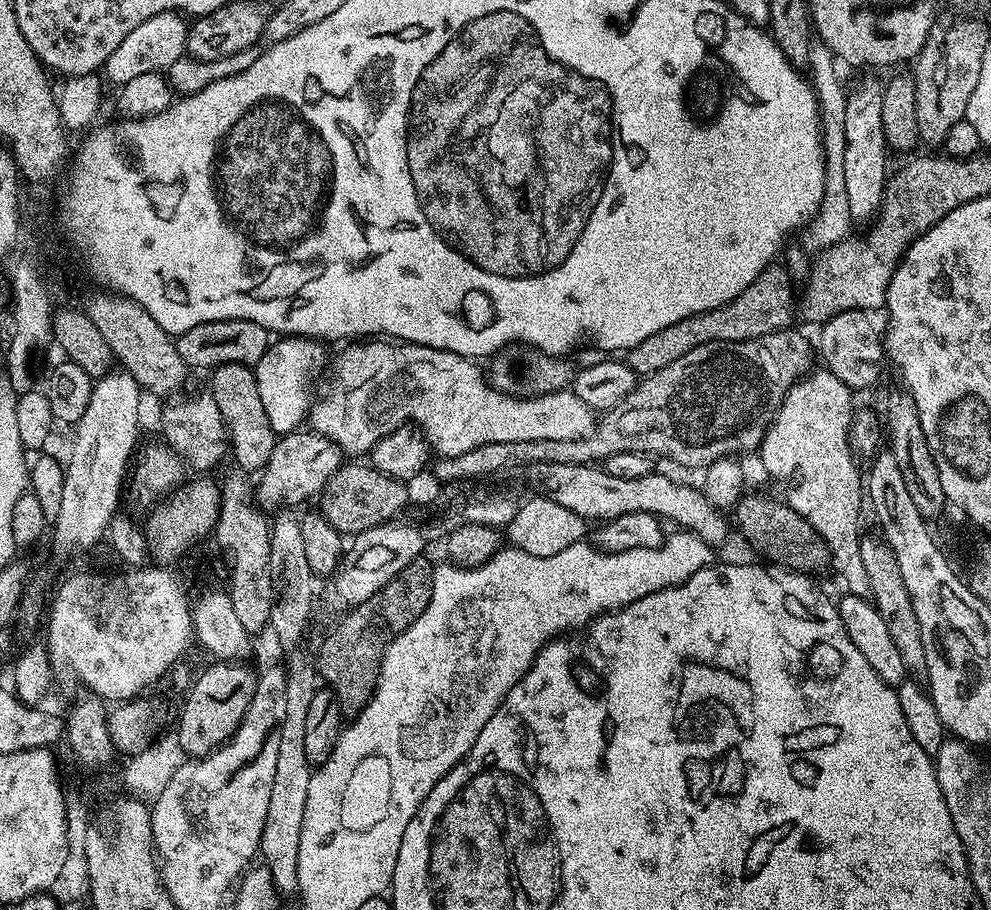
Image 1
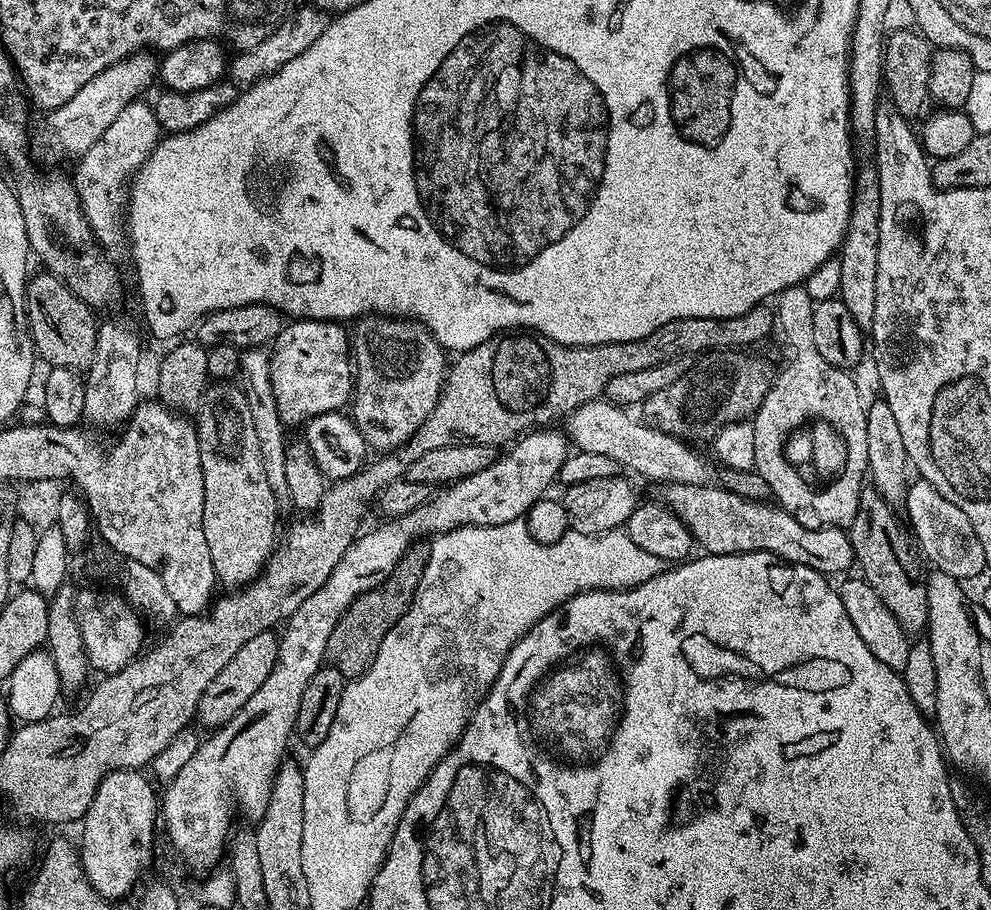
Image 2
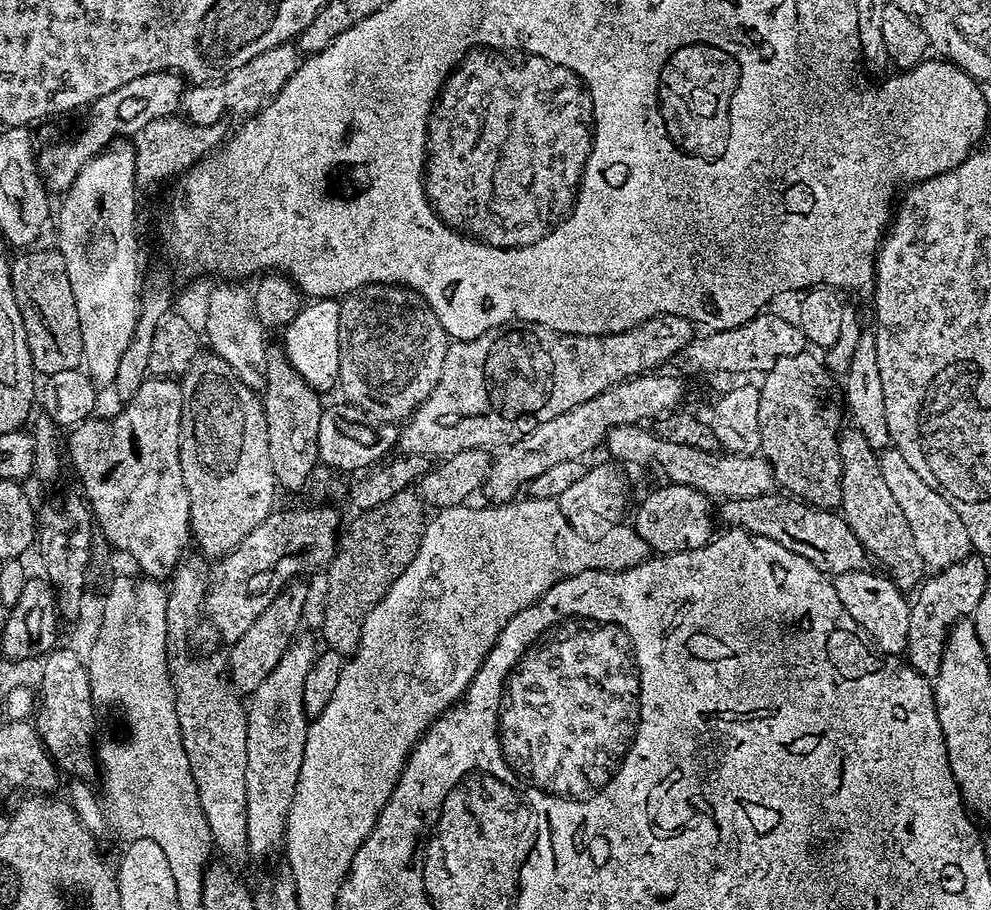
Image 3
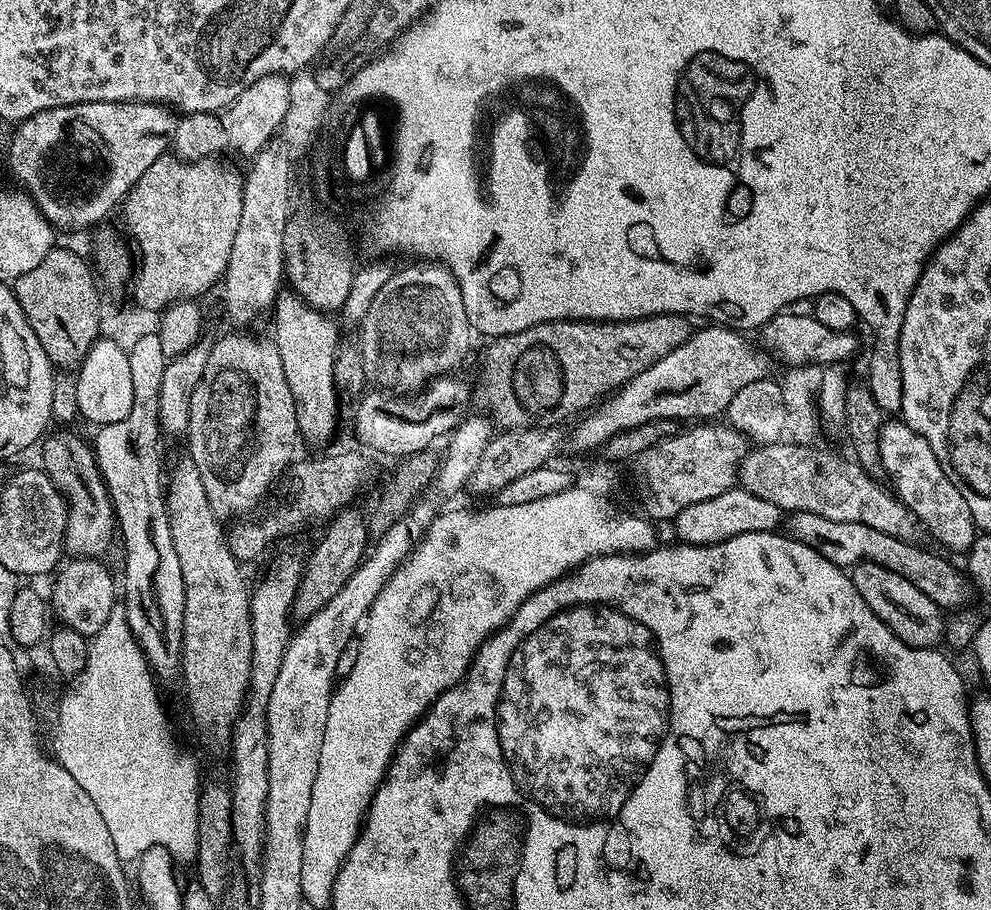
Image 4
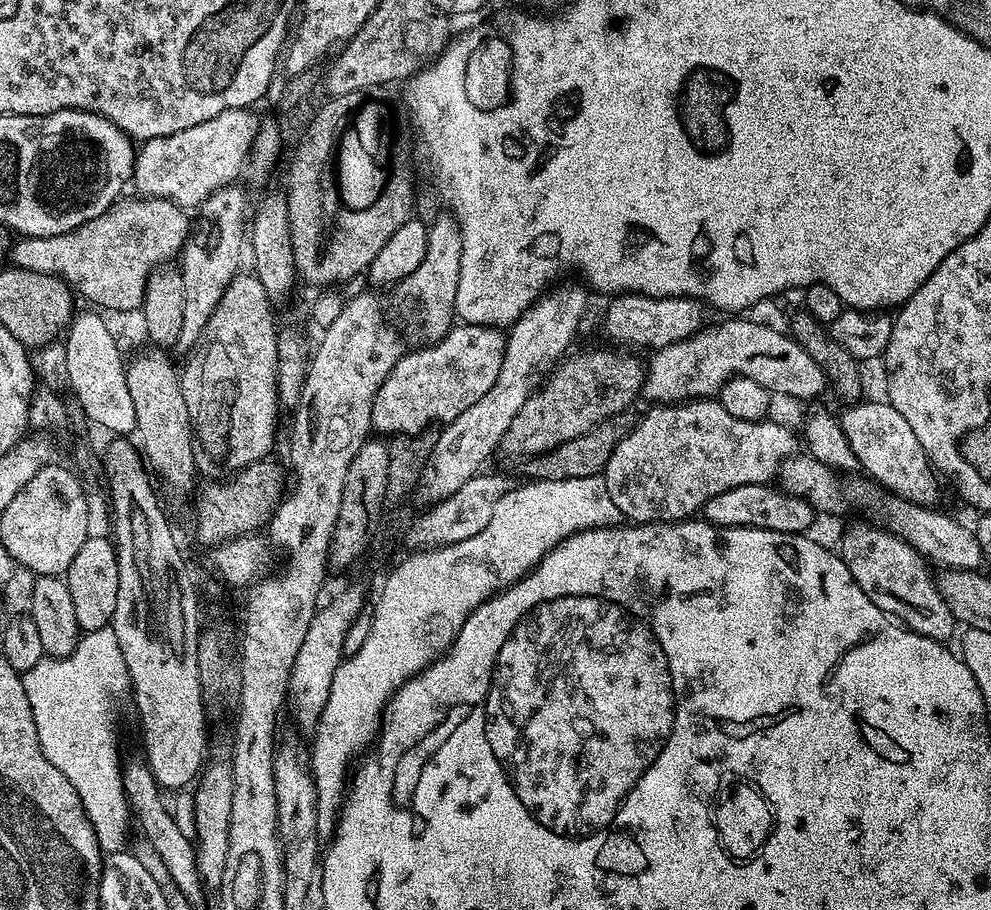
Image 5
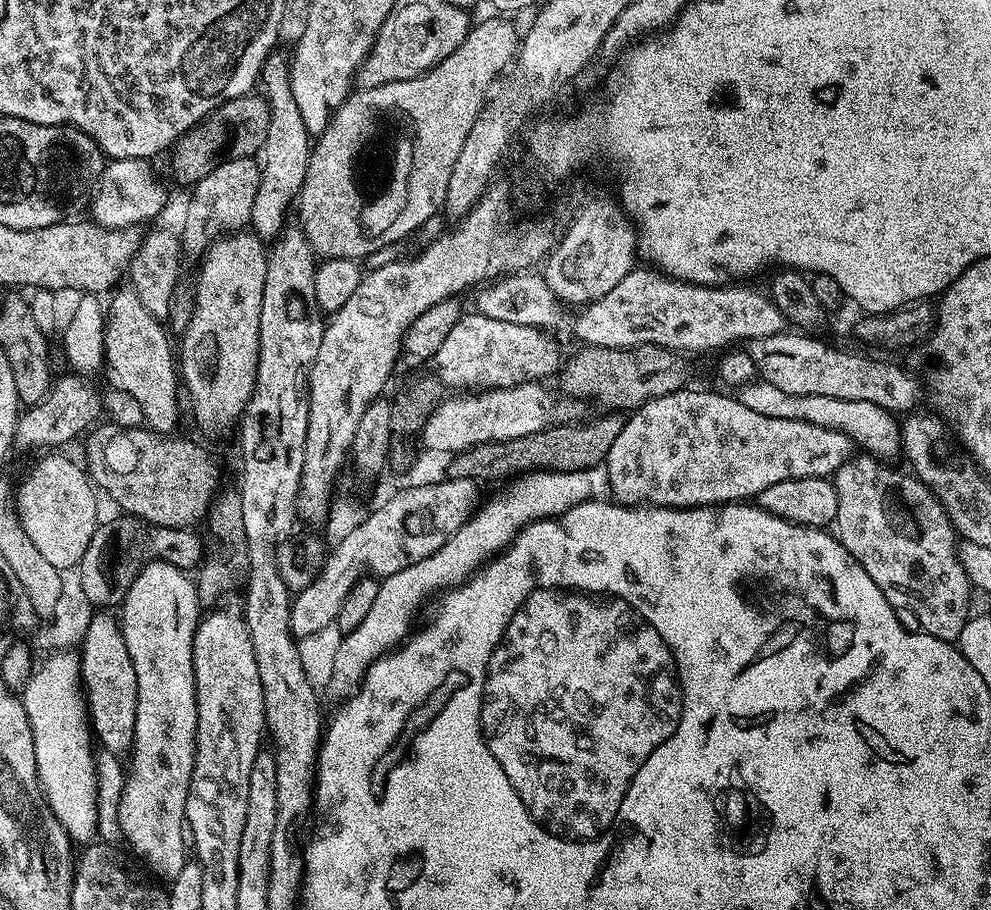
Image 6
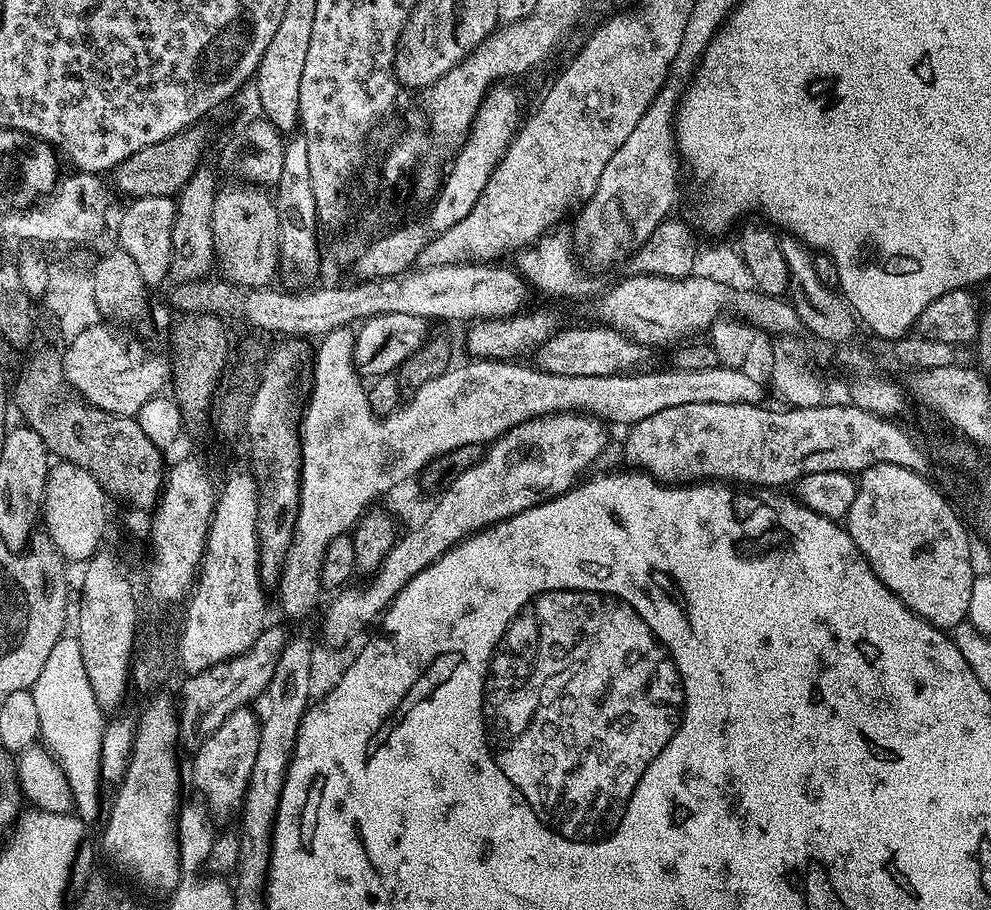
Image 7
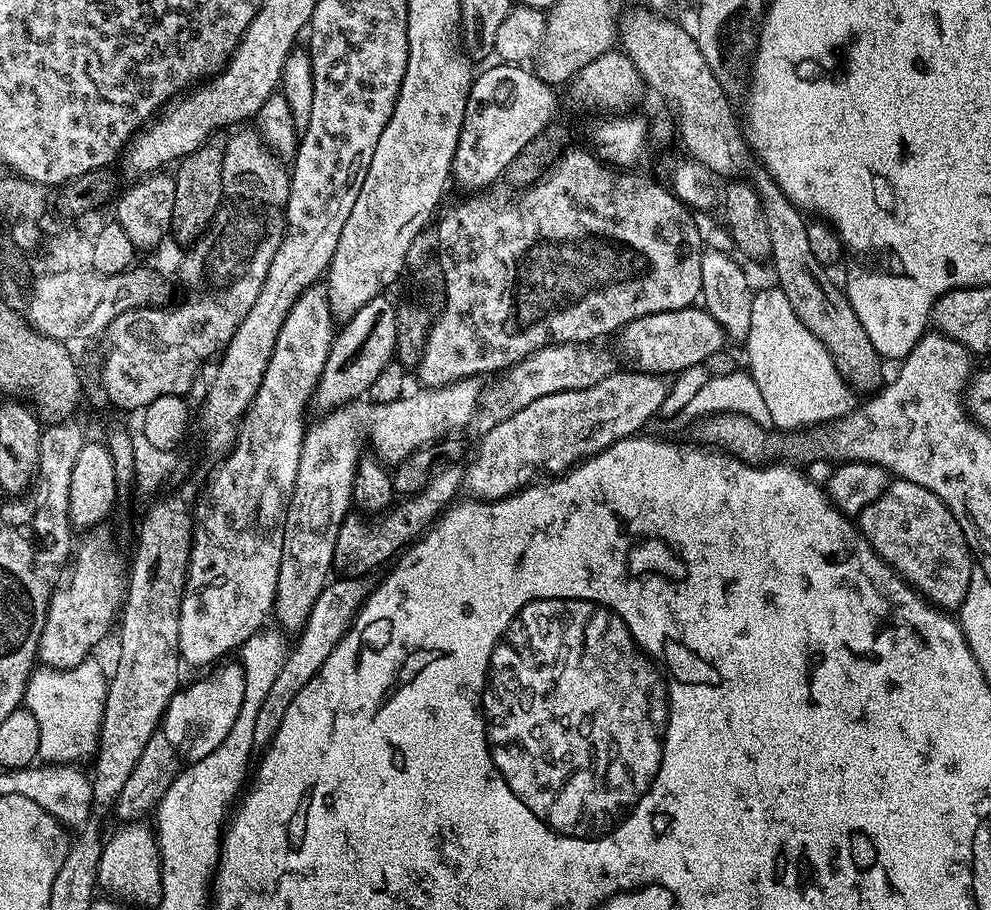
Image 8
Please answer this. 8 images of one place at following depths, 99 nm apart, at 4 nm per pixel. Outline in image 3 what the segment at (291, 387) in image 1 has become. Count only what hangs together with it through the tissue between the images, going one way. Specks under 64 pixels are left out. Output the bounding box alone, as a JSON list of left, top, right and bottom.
[283,298,346,392]

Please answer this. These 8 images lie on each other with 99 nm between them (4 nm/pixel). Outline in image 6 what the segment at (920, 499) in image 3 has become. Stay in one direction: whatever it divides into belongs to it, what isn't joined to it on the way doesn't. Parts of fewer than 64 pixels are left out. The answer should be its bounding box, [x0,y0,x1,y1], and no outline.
[738,380,901,460]

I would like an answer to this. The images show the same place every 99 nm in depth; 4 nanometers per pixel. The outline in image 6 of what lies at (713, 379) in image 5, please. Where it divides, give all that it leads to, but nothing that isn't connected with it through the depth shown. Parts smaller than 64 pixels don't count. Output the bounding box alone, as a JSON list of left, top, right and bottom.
[746,330,922,414]

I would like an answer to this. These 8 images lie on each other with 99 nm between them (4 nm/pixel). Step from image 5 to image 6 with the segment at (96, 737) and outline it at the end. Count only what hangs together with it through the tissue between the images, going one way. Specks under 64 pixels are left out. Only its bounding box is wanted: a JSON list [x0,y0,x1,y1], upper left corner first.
[22,650,98,846]

